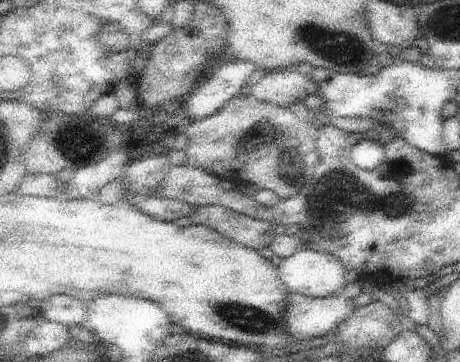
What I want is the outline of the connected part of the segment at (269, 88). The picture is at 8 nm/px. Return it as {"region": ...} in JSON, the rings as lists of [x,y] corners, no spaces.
{"region":[[[275,69],[270,70],[252,86],[252,95],[260,101],[295,108],[307,96],[317,94],[318,90],[317,83],[309,74]]]}

